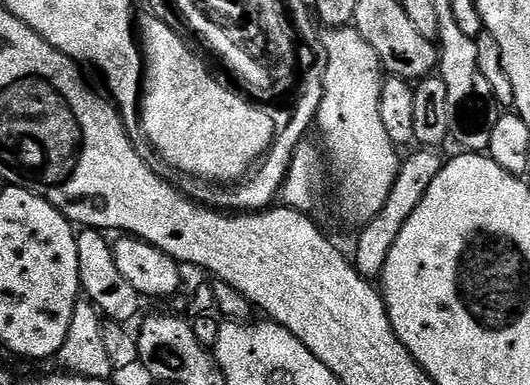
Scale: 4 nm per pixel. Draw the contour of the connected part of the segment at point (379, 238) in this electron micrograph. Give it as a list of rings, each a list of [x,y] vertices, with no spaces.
[[[425,146],[419,147],[417,150],[419,152],[412,153],[407,160],[405,157],[399,163],[396,182],[392,186],[392,192],[388,194],[388,200],[381,207],[380,214],[376,214],[376,218],[372,218],[367,224],[361,225],[359,232],[362,233],[358,236],[354,256],[352,252],[352,263],[364,277],[381,277],[384,262],[388,260],[388,254],[392,250],[396,238],[400,238],[400,230],[404,230],[404,222],[408,222],[408,218],[412,218],[412,214],[416,210],[416,206],[420,206],[424,194],[428,194],[428,186],[432,186],[432,182],[436,182],[436,174],[440,174],[444,163],[441,151]]]

